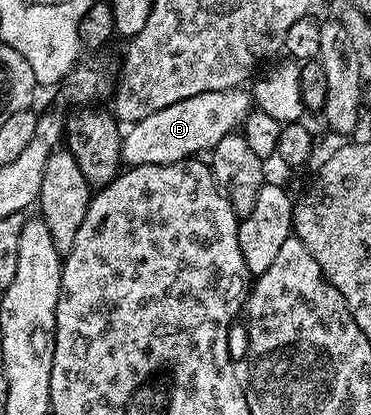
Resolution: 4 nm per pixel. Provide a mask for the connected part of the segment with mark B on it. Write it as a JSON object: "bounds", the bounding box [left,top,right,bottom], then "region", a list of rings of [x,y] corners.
{"bounds":[122,86,252,166],"region":[[[243,86],[213,90],[185,98],[185,102],[173,102],[173,106],[165,106],[165,110],[157,110],[157,114],[149,114],[149,118],[141,118],[126,129],[122,137],[122,163],[127,166],[172,164],[210,153],[217,142],[221,142],[221,138],[242,129],[252,110],[252,93]]]}

